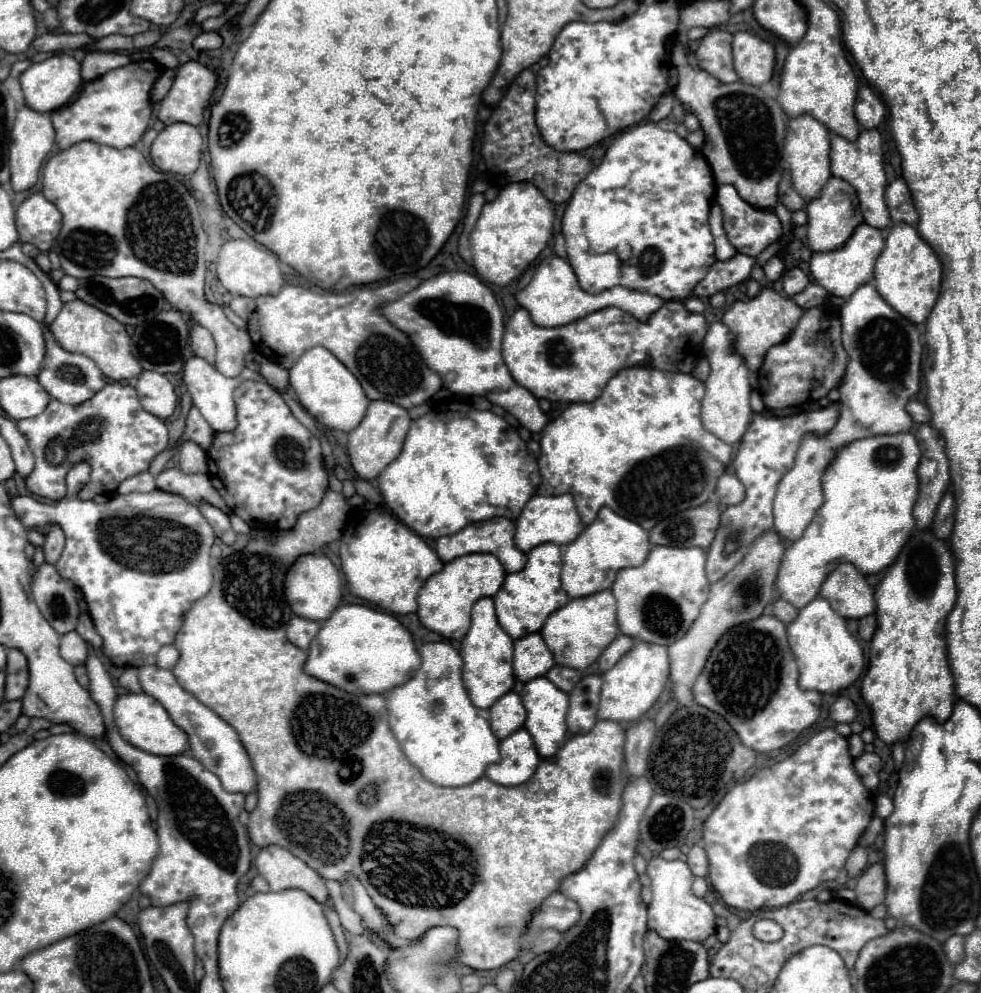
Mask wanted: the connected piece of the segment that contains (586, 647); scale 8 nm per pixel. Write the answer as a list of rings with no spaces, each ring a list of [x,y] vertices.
[[[600,591],[588,597],[570,599],[562,609],[554,611],[546,625],[540,629],[540,635],[544,637],[548,649],[554,655],[554,661],[562,667],[572,667],[578,671],[588,669],[614,641],[618,635],[618,623],[616,623],[616,601],[612,591]]]

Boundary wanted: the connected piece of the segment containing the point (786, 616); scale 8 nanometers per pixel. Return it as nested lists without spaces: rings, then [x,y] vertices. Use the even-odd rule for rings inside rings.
[[[784,599],[774,601],[772,607],[774,607],[774,615],[786,625],[790,625],[790,621],[794,621],[794,617],[798,615],[798,609],[794,605],[790,605],[788,601],[784,601]]]

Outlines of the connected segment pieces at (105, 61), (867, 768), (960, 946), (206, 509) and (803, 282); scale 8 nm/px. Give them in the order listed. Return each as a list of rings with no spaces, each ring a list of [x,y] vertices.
[[[86,51],[84,61],[82,61],[82,79],[84,81],[92,81],[116,67],[124,67],[130,63],[128,55],[120,55],[120,53],[104,53],[104,51]]]
[[[864,753],[864,755],[860,755],[860,757],[854,761],[854,767],[856,767],[856,773],[858,773],[858,777],[862,779],[862,783],[864,783],[872,793],[876,793],[876,791],[878,791],[878,785],[880,785],[880,779],[878,779],[880,757],[878,757],[876,753]]]
[[[950,937],[946,943],[944,943],[944,951],[946,951],[946,957],[948,961],[954,965],[954,963],[960,963],[964,959],[964,937]]]
[[[200,503],[200,505],[198,505],[198,509],[200,509],[200,511],[202,511],[202,515],[210,521],[210,525],[212,525],[214,533],[218,535],[218,539],[220,539],[222,543],[232,545],[232,543],[236,541],[236,533],[232,531],[232,527],[230,527],[230,521],[228,521],[228,515],[226,515],[226,513],[222,513],[220,509],[216,509],[216,507],[208,505],[208,503]]]
[[[792,267],[792,269],[788,269],[788,271],[782,275],[782,281],[784,281],[784,291],[786,291],[788,297],[800,293],[800,291],[810,283],[808,275],[806,275],[800,267]]]

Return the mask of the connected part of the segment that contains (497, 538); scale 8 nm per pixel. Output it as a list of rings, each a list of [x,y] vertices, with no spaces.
[[[494,517],[488,521],[470,523],[454,535],[444,535],[444,537],[436,539],[436,553],[444,563],[452,561],[456,557],[468,555],[468,553],[492,553],[498,557],[498,561],[504,565],[504,569],[508,573],[524,569],[524,565],[526,565],[526,555],[514,545],[514,521],[510,521],[506,517]]]

